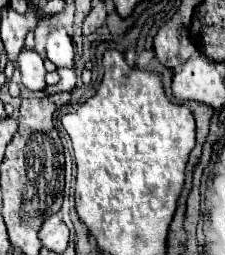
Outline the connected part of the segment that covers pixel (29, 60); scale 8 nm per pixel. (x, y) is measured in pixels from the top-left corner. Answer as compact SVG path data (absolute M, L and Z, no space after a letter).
M24 46L20 50L20 56L16 58L16 62L18 62L20 74L22 74L22 84L28 90L44 90L46 70L44 70L44 60L38 56L38 52Z

